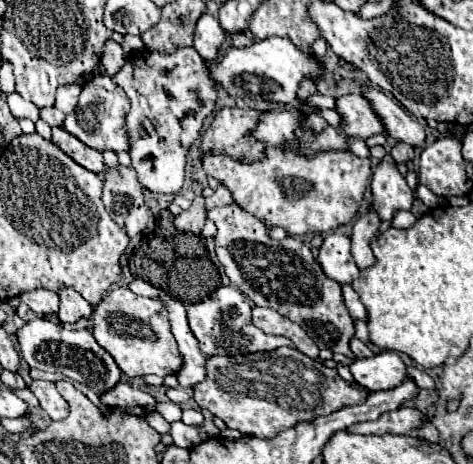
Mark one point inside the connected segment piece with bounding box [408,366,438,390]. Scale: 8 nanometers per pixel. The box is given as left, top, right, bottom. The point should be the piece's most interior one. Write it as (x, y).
(419, 376)

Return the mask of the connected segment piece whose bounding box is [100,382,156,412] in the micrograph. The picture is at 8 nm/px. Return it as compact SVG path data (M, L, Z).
M118 382L110 392L106 392L106 396L100 398L104 404L112 406L112 408L136 408L142 406L144 410L154 410L156 408L156 400L154 396L150 396L148 392L142 392L140 388L132 388L126 382Z

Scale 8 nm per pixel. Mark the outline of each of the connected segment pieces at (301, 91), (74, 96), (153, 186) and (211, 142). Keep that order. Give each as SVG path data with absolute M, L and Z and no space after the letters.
M304 78L298 86L298 96L300 98L308 98L308 96L314 96L316 94L316 82L314 78Z
M64 84L56 90L56 108L64 114L70 114L74 110L74 104L78 102L78 96L82 92L80 84Z
M182 48L170 56L140 50L126 58L126 66L116 76L112 76L112 80L120 88L124 88L124 92L132 102L132 110L128 112L126 120L128 120L132 168L136 170L140 184L154 194L176 196L184 184L184 166L186 166L188 148L200 136L198 132L204 124L204 118L214 112L214 104L216 104L216 86L212 80L206 80L204 60L194 48Z
M222 108L214 114L212 124L208 126L208 130L202 136L200 142L200 160L204 160L208 154L226 154L234 160L240 160L244 164L252 164L252 162L260 162L264 160L266 152L264 152L264 142L256 140L252 136L254 128L258 126L258 122L262 120L262 112L260 110L242 110L242 108Z

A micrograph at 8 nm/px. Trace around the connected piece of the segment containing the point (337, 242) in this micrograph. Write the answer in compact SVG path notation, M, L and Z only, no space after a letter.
M328 234L318 248L316 260L320 262L324 274L338 284L350 284L360 274L350 254L350 238L344 234Z

